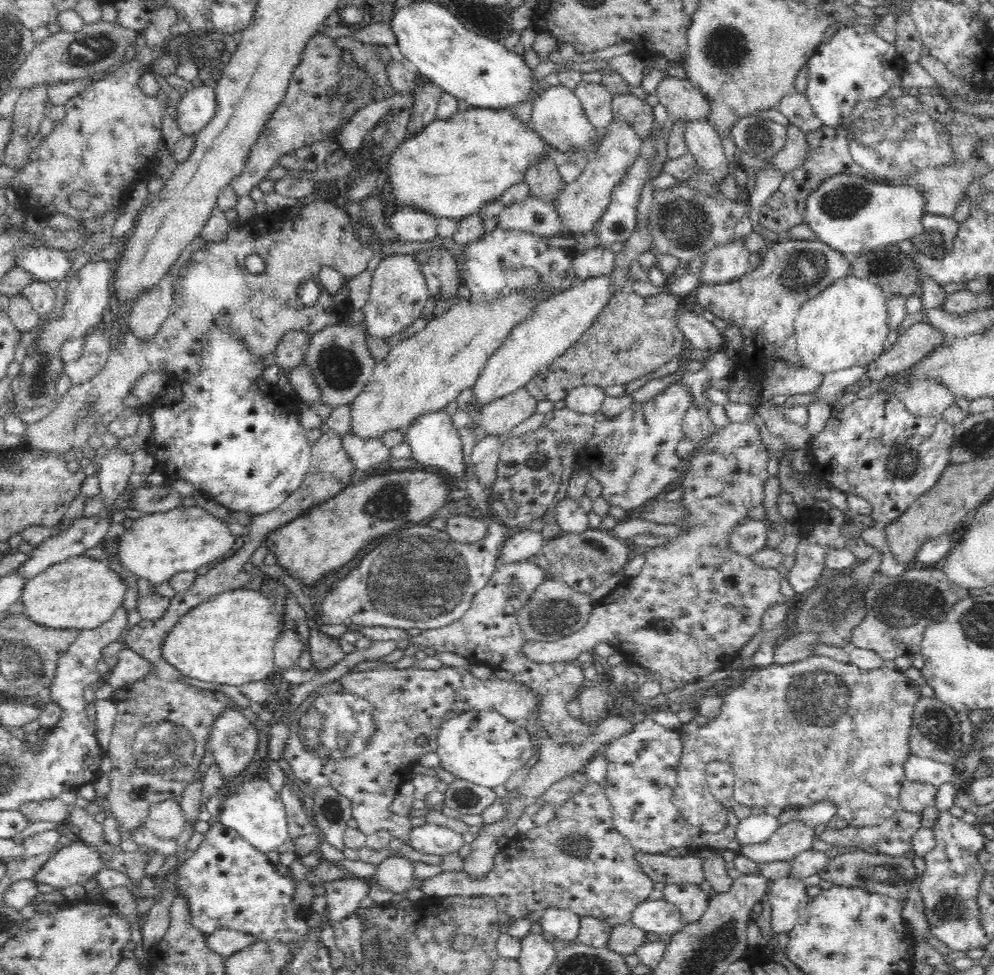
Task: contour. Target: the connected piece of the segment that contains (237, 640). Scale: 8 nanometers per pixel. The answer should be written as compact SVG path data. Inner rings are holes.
M224 590L184 613L162 639L160 655L184 676L238 686L276 673L274 647L282 631L278 610L256 590Z

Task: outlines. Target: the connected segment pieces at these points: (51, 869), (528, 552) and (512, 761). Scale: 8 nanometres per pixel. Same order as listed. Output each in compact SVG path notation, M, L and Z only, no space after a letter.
M81 840L58 850L41 866L34 878L51 888L71 887L93 880L100 869L100 852L90 849Z
M524 529L505 543L499 562L510 563L526 560L536 553L541 553L544 538L540 532Z
M470 709L459 715L450 717L440 728L437 736L436 753L441 758L441 765L456 777L460 777L474 784L484 786L505 785L511 774L520 769L534 754L534 745L528 729L518 726L514 719L506 717L500 711L484 709Z

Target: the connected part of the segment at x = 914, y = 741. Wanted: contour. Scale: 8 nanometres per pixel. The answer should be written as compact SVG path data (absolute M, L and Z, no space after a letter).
M920 694L911 712L909 747L912 753L950 763L952 766L960 763L965 755L965 748L960 739L960 721L956 718L956 714L957 712L945 702L934 696Z

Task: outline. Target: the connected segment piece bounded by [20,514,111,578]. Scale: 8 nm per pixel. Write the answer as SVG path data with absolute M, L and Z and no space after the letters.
M100 514L90 519L78 520L64 535L52 537L38 546L39 550L32 560L20 568L21 572L32 578L56 562L82 555L86 548L100 546L110 523L108 519L102 519Z

